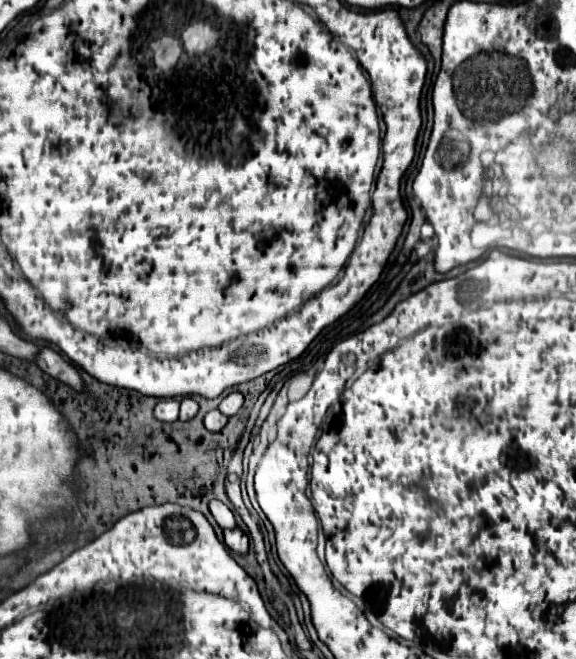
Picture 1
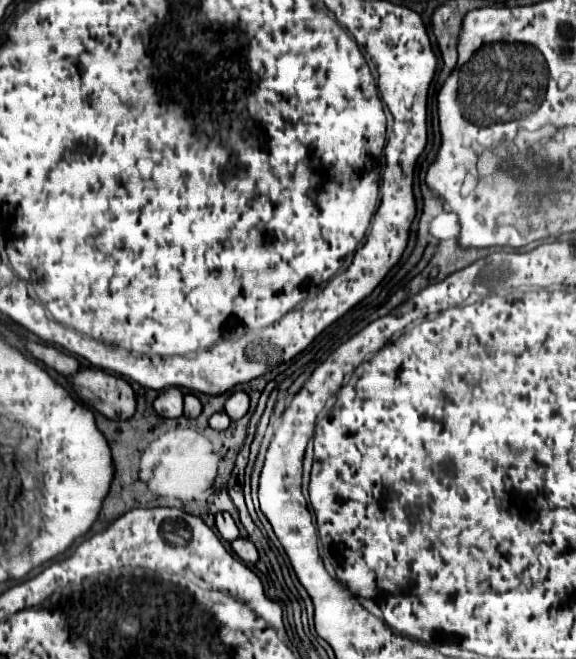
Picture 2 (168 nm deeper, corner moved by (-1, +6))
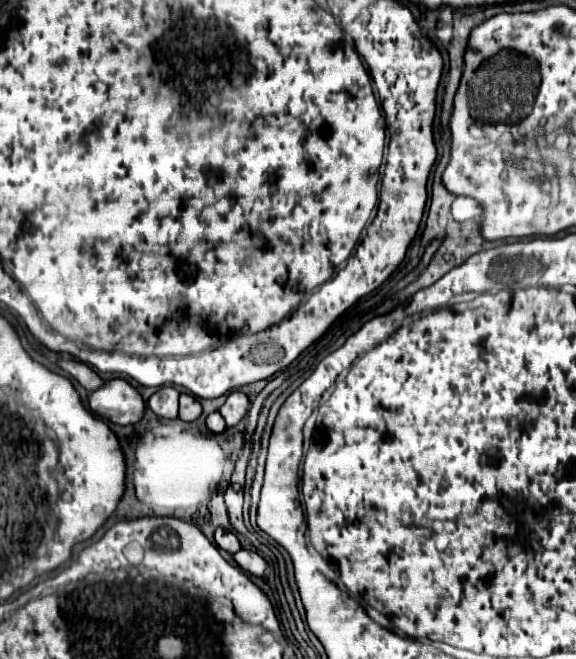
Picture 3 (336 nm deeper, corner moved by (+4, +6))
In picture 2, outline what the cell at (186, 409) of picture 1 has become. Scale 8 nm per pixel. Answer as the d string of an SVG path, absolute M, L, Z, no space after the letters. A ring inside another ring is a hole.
M185 394L185 416L197 418L201 414L201 402L195 394Z

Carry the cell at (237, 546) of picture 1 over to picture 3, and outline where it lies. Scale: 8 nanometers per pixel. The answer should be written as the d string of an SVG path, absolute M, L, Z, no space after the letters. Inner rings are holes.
M238 550L238 552L234 554L234 560L236 560L236 564L238 564L242 570L246 570L246 572L252 574L252 576L262 576L264 570L266 570L264 558L258 556L256 552L250 552L250 550Z

